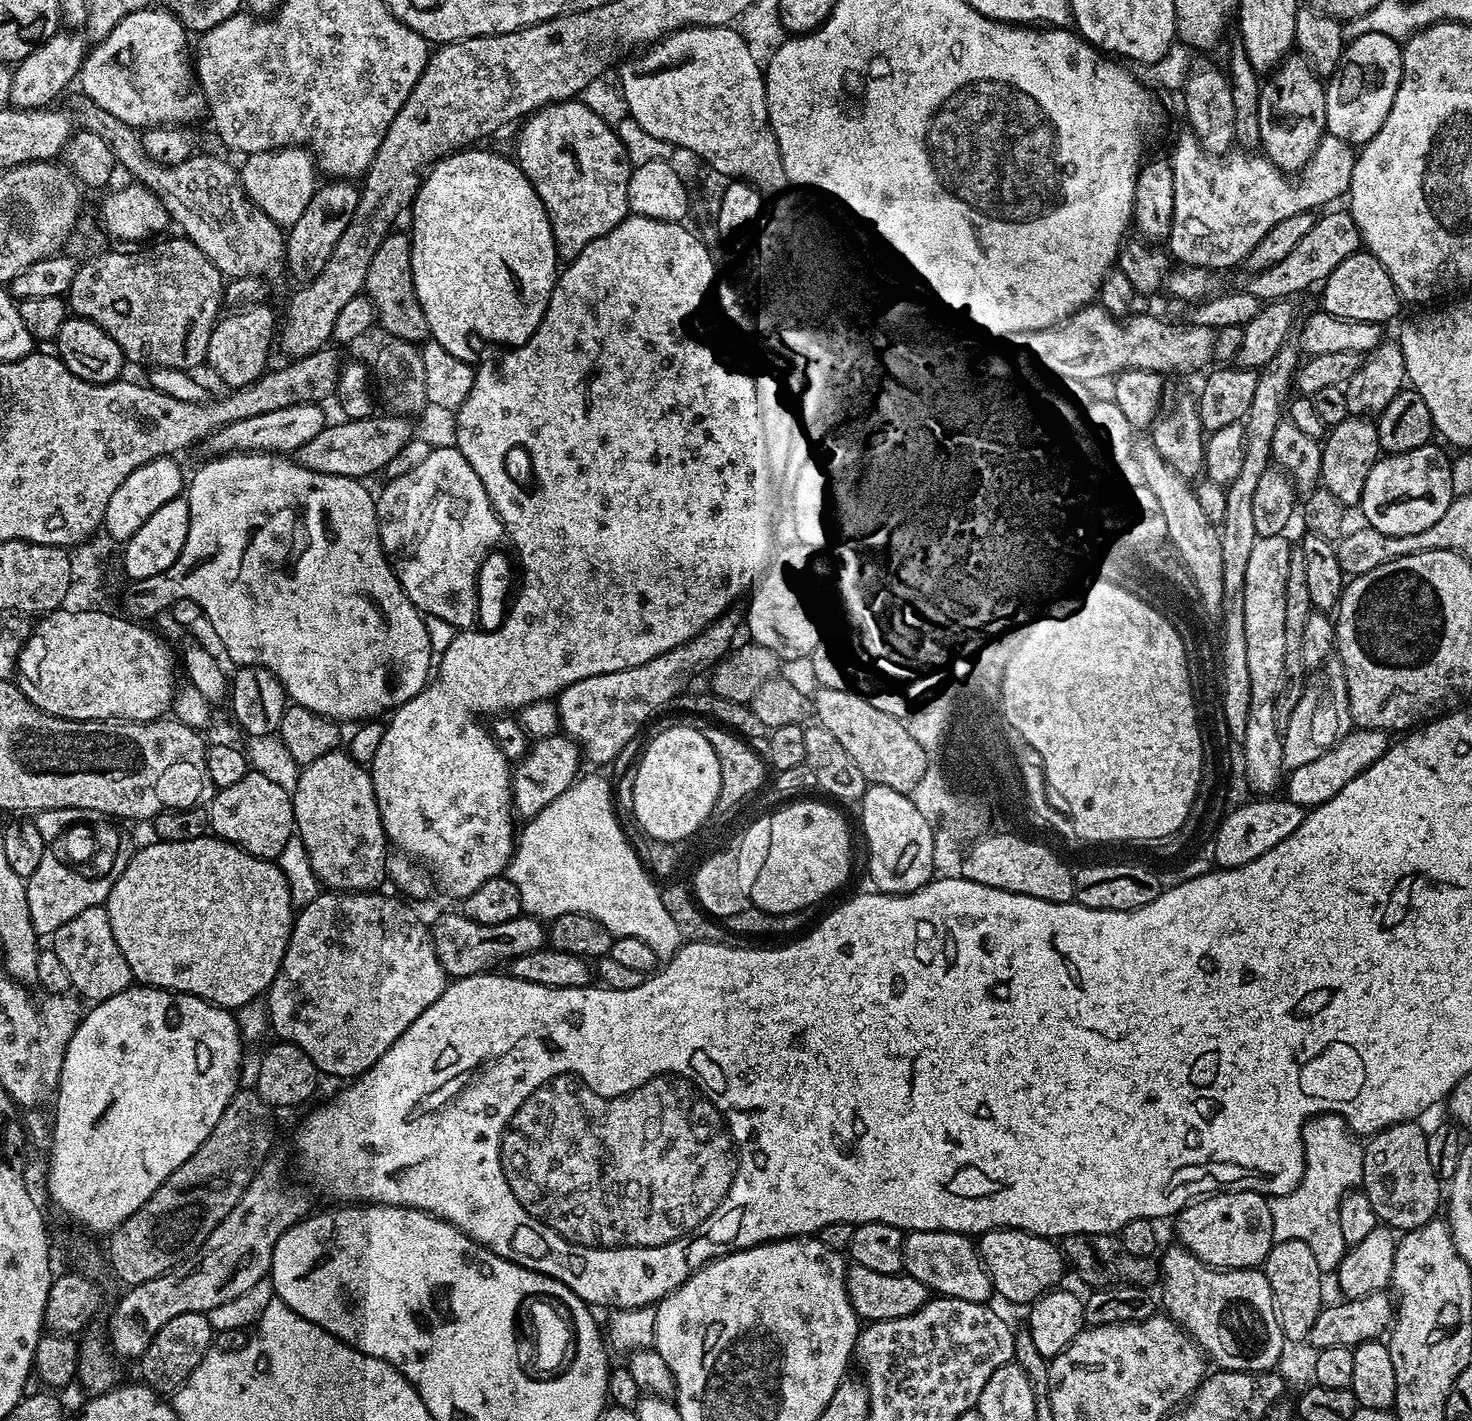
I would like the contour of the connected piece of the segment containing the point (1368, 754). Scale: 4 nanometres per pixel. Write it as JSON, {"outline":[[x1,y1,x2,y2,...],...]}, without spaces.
{"outline":[[1356,728,1343,736,1330,750,1326,750,1320,758,1306,762,1306,766,1291,769,1286,776,1286,798,1290,802,1300,804,1305,810,1311,810,1316,805,1334,798,1350,778,1362,774,1375,760,1382,758,1382,754,1390,747,1390,736,1387,732,1380,732,1377,728]]}

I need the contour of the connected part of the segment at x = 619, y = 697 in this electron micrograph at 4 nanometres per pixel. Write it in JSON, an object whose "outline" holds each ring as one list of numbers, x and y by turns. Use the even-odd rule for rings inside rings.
{"outline":[[725,614,712,621,698,636,692,637,679,648,671,648,666,654,646,662,642,666,634,666,630,670,618,670,614,674,594,674,594,678,582,678,570,686,566,686,558,697,560,710,560,727,563,735,571,736,580,745,583,755,592,764,608,764,636,735,640,727,659,710,663,704,671,705,676,697,681,695,680,683,687,672,700,668,703,664,713,665,716,661,728,655,733,647,732,639,736,636,736,627,741,627,742,620,733,614]]}

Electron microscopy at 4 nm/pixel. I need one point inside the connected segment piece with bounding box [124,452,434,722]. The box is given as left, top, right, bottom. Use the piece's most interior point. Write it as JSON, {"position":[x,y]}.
{"position":[286,564]}

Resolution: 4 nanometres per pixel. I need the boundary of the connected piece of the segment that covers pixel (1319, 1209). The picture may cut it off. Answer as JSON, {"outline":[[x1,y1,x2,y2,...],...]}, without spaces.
{"outline":[[1322,1112,1319,1116,1308,1117,1304,1121,1300,1137,1304,1143,1304,1173,1298,1186,1290,1190,1290,1194,1268,1197,1272,1238,1275,1242,1306,1242,1306,1246,1310,1246,1310,1251,1314,1254,1314,1259,1318,1261,1321,1273,1328,1274,1340,1267,1346,1251,1342,1226,1338,1222,1338,1206,1346,1193,1361,1187,1364,1179,1364,1144,1361,1137,1348,1127,1347,1120,1336,1112]]}

